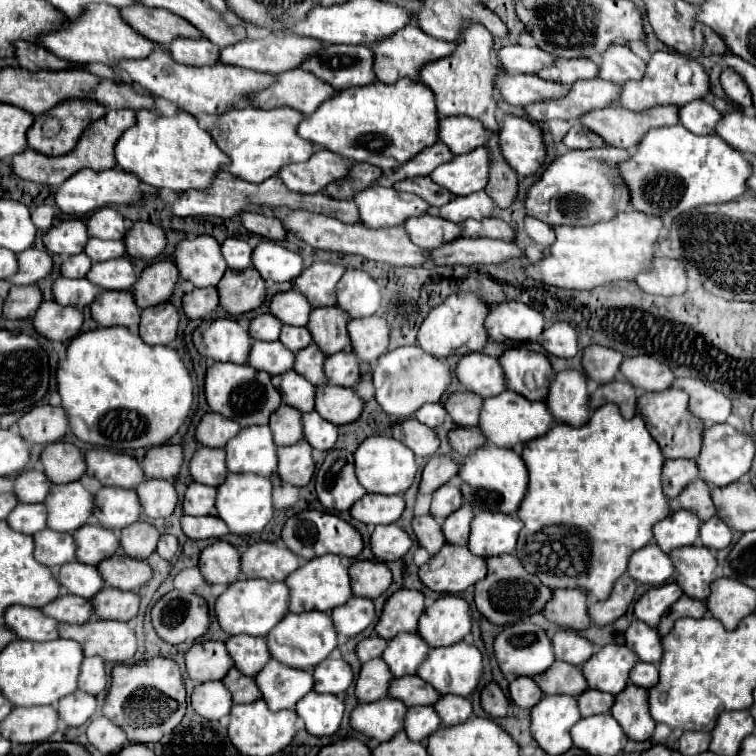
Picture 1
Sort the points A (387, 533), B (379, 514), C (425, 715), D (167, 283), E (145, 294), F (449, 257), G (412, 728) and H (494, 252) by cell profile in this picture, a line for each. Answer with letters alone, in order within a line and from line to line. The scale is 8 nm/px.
A
B
C G
D E
F H

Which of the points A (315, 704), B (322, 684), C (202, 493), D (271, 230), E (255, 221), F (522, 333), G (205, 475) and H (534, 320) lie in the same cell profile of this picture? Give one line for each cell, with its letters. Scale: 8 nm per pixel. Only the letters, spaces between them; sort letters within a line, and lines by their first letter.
A
B
C
D E
F H
G

